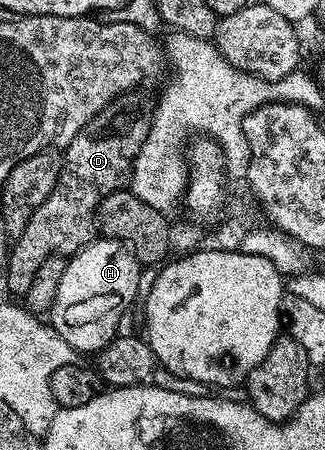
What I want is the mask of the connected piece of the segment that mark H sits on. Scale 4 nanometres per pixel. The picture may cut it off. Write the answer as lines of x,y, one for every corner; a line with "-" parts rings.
105,237
95,238
69,256
56,289
54,308
48,313
49,326
76,353
103,351
119,334
118,322
138,295
144,267
125,243

